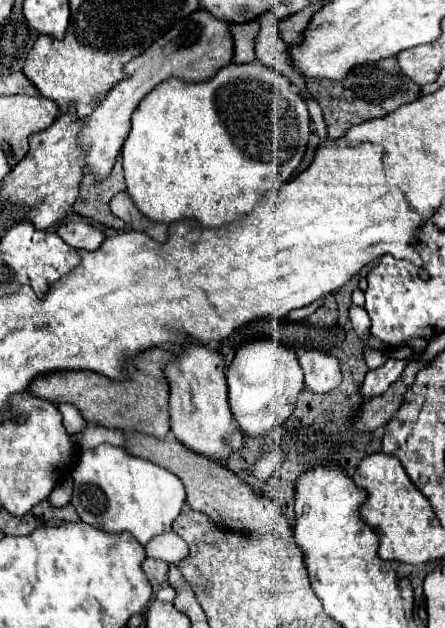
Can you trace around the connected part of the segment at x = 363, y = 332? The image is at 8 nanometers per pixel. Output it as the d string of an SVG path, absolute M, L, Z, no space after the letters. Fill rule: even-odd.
M351 307L351 321L353 321L353 329L355 333L361 337L361 339L369 339L369 317L367 317L367 311L361 309L361 307Z

